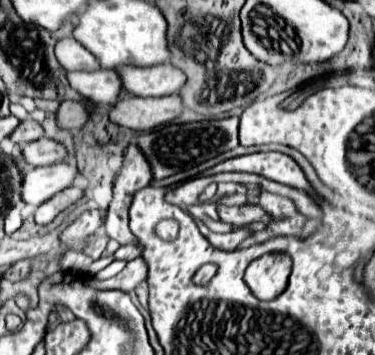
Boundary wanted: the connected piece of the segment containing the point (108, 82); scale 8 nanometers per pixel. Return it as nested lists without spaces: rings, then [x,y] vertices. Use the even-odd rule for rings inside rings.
[[[99,69],[99,71],[77,71],[67,73],[69,85],[81,93],[83,97],[91,99],[97,105],[115,105],[119,101],[119,93],[123,91],[123,81],[117,71]]]

